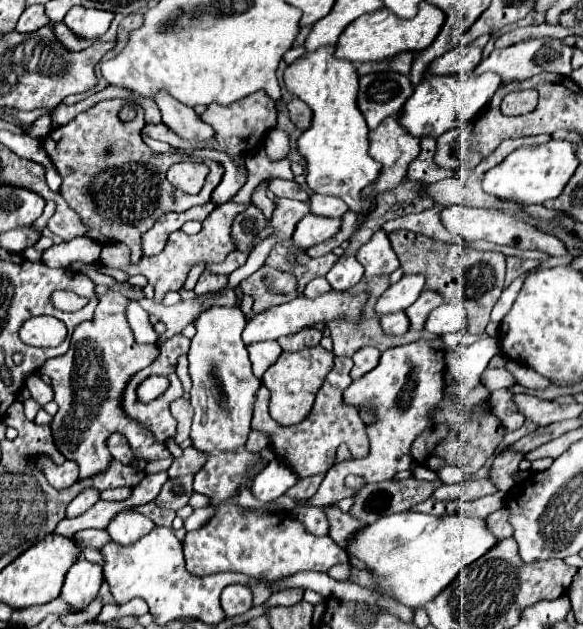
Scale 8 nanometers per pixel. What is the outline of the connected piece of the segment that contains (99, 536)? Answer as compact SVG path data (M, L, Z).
M85 529L85 531L79 531L75 537L77 537L79 555L83 555L85 547L93 545L93 549L101 549L107 541L111 541L109 535L105 531L99 531L99 529Z

